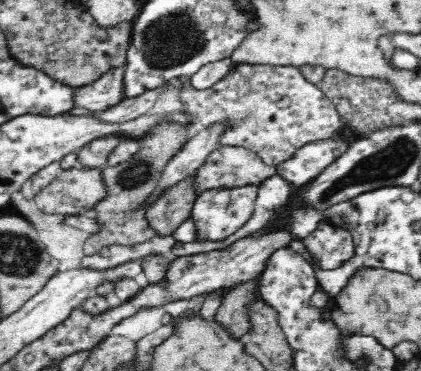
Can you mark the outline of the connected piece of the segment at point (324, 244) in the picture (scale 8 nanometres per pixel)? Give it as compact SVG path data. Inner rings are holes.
M322 221L317 224L314 232L304 237L301 242L307 251L314 256L316 264L323 270L335 270L340 268L341 265L352 261L355 258L356 248L353 242L352 234L343 228L332 225L327 221Z

